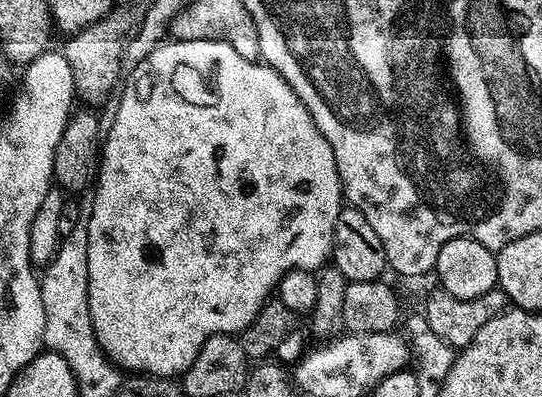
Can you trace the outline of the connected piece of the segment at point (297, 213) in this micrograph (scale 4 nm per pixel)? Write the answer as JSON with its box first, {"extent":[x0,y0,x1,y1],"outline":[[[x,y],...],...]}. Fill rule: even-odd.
{"extent":[87,40,343,379],"outline":[[[170,40],[168,44],[162,43],[157,49],[151,51],[133,71],[127,74],[123,81],[123,89],[124,85],[125,94],[122,95],[121,102],[118,103],[117,110],[113,113],[113,126],[110,129],[108,126],[107,132],[103,137],[103,150],[99,155],[99,180],[92,190],[93,210],[91,211],[89,242],[87,243],[91,323],[95,327],[95,335],[98,343],[101,344],[101,349],[108,354],[114,366],[120,367],[125,371],[132,371],[134,374],[149,374],[150,377],[177,379],[189,370],[191,363],[195,363],[195,355],[199,355],[203,343],[207,343],[209,337],[214,337],[220,333],[237,335],[240,334],[242,329],[246,329],[255,319],[255,315],[260,311],[262,305],[270,300],[271,294],[276,290],[279,282],[281,282],[281,277],[284,273],[292,269],[316,271],[326,264],[327,258],[333,252],[335,223],[339,219],[343,208],[341,180],[339,179],[339,171],[335,167],[335,155],[331,151],[331,143],[327,143],[327,139],[323,139],[323,135],[319,131],[319,127],[315,127],[307,107],[297,98],[291,86],[279,74],[276,74],[274,77],[263,77],[263,63],[251,63],[247,59],[241,58],[238,51],[228,48],[223,41]],[[273,205],[293,205],[293,217],[297,217],[297,225],[273,225]]]}

